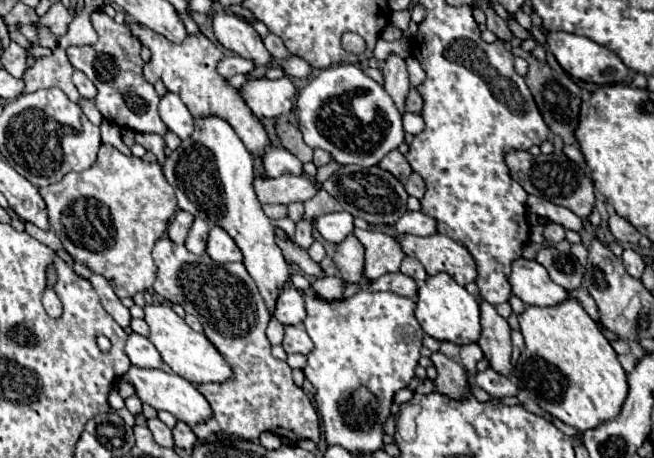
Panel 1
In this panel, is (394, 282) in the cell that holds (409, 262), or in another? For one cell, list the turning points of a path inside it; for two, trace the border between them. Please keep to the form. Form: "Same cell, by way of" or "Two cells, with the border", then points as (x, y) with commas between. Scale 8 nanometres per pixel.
Two cells, with the border (400, 271), (404, 273), (404, 275), (412, 277), (412, 279), (416, 281), (417, 286), (419, 286)

